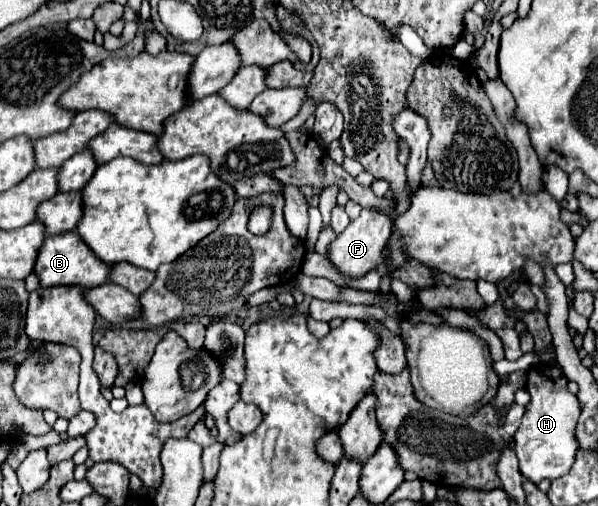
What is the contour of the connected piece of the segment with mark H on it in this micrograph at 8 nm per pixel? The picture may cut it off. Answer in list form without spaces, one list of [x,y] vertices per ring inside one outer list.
[[[556,363],[528,371],[526,389],[532,399],[526,405],[522,425],[514,435],[514,451],[518,455],[522,475],[534,483],[540,483],[542,479],[552,481],[558,479],[558,475],[566,475],[576,459],[578,441],[574,431],[580,415],[580,403],[578,397],[568,391],[568,379]]]

